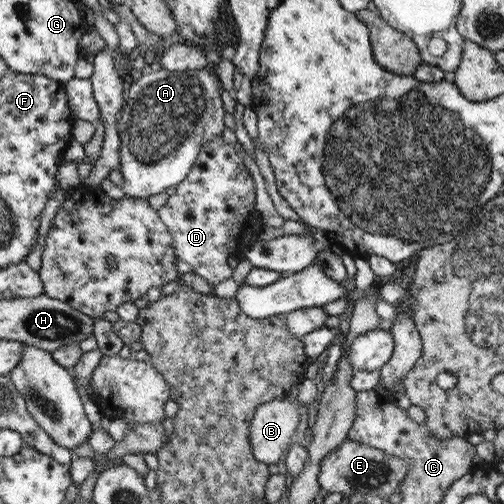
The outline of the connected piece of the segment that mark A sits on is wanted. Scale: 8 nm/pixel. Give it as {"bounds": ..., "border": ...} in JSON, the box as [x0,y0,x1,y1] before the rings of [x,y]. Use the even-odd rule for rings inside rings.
{"bounds":[117,67,225,200],"border":[[[154,67],[130,76],[128,79],[127,99],[123,102],[119,119],[117,119],[118,170],[123,177],[120,189],[125,198],[143,200],[148,196],[163,192],[169,186],[179,184],[191,170],[201,143],[221,134],[224,128],[223,114],[225,111],[221,106],[219,90],[223,90],[223,87],[219,78],[211,74],[207,68],[179,72]]]}

